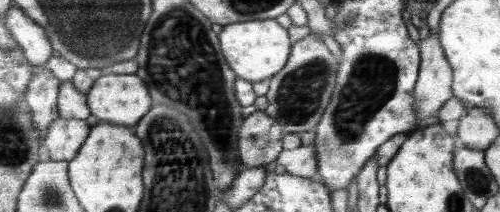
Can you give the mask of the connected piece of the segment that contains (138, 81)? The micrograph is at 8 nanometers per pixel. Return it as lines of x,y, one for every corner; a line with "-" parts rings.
137,74
105,75
89,91
88,99
96,119
121,125
135,125
153,109
151,91

